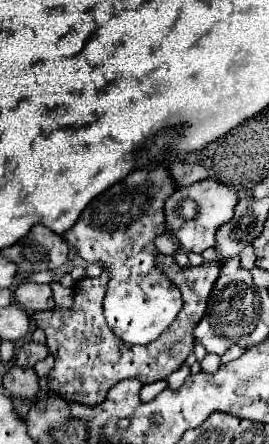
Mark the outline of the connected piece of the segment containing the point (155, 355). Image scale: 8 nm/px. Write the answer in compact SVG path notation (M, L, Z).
M157 256L161 262L163 272L179 286L183 294L183 310L175 318L175 322L161 334L155 342L147 346L129 346L121 342L107 326L103 318L103 296L107 290L107 272L103 272L99 278L85 278L75 288L75 304L71 310L47 310L33 314L35 324L47 334L47 348L49 354L55 358L55 366L49 372L49 388L57 392L61 398L77 400L89 406L101 404L109 392L111 386L125 378L137 378L143 384L165 380L173 370L177 370L185 358L193 352L195 336L193 330L199 324L199 320L205 314L209 294L219 278L221 262L211 260L203 262L201 266L183 270L175 264L171 256Z

